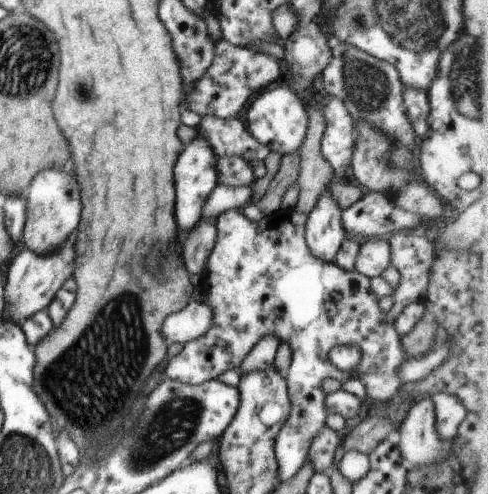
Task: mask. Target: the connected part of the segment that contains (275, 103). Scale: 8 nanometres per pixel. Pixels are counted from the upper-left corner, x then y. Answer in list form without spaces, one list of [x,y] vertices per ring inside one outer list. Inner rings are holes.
[[[285,81],[266,88],[260,95],[256,94],[246,108],[243,115],[250,134],[270,151],[278,152],[281,157],[294,154],[302,146],[306,138],[309,118],[304,104],[300,102],[298,94]]]

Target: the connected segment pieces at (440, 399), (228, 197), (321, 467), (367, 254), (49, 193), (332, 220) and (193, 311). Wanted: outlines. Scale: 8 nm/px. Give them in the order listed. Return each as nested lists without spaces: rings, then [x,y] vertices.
[[[438,392],[429,396],[435,405],[435,419],[438,434],[444,441],[452,441],[460,423],[466,418],[467,408],[457,394]]]
[[[257,179],[252,180],[248,186],[224,186],[217,184],[216,188],[210,192],[210,198],[206,200],[204,208],[202,208],[202,216],[199,222],[204,222],[208,218],[218,218],[220,214],[228,212],[228,210],[239,209],[246,206],[254,196],[255,190],[253,185]]]
[[[327,425],[322,426],[322,430],[312,440],[312,444],[308,448],[308,457],[306,458],[311,462],[314,474],[330,471],[332,464],[334,464],[336,448],[338,448],[338,444],[341,441],[336,431]]]
[[[372,237],[361,240],[354,264],[356,271],[369,279],[380,274],[391,264],[391,250],[388,238]]]
[[[62,168],[40,170],[32,179],[24,199],[27,219],[22,231],[22,246],[38,256],[56,252],[58,246],[62,246],[62,242],[78,228],[80,222],[82,200],[76,178],[72,176],[72,172],[66,172]]]
[[[330,184],[316,200],[312,212],[308,215],[305,230],[306,244],[310,252],[324,260],[335,262],[336,254],[348,236],[342,226],[342,210],[340,204],[330,196]]]
[[[191,300],[186,308],[170,314],[164,320],[162,336],[168,345],[174,342],[184,344],[196,338],[202,338],[208,332],[208,328],[212,328],[212,318],[214,318],[214,312],[210,304]]]

